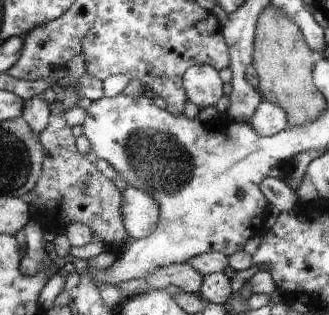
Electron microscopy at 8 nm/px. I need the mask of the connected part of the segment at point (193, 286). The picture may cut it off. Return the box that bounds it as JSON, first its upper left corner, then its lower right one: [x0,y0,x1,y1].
[143,263,203,294]

